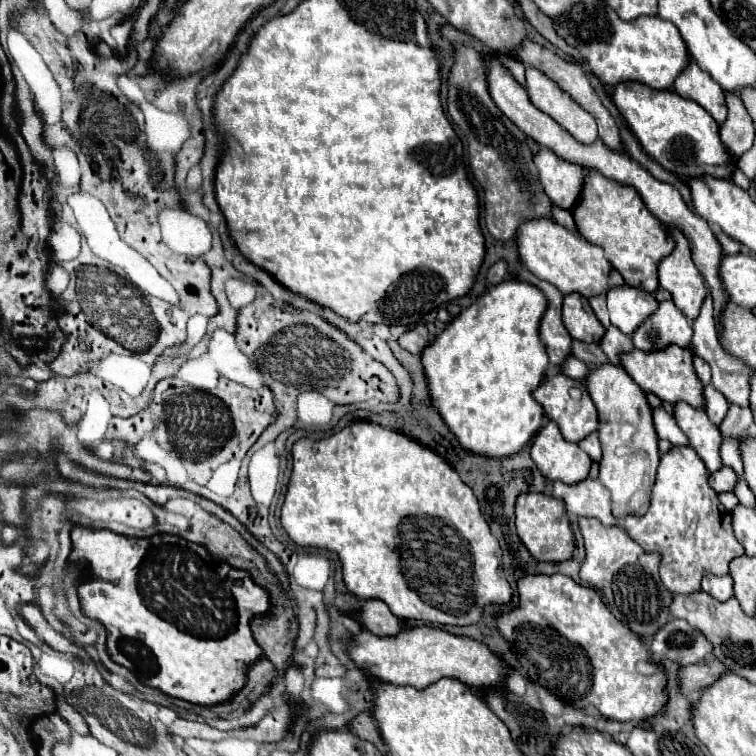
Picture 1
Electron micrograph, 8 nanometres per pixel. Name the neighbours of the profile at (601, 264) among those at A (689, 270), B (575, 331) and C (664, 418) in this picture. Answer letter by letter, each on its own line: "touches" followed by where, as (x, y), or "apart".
A: apart
B: touches (577, 293)
C: apart

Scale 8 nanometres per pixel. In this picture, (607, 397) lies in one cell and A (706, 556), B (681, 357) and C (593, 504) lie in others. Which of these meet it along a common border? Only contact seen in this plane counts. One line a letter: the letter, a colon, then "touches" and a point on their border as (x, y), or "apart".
A: touches (650, 492)
B: touches (633, 380)
C: touches (610, 498)

